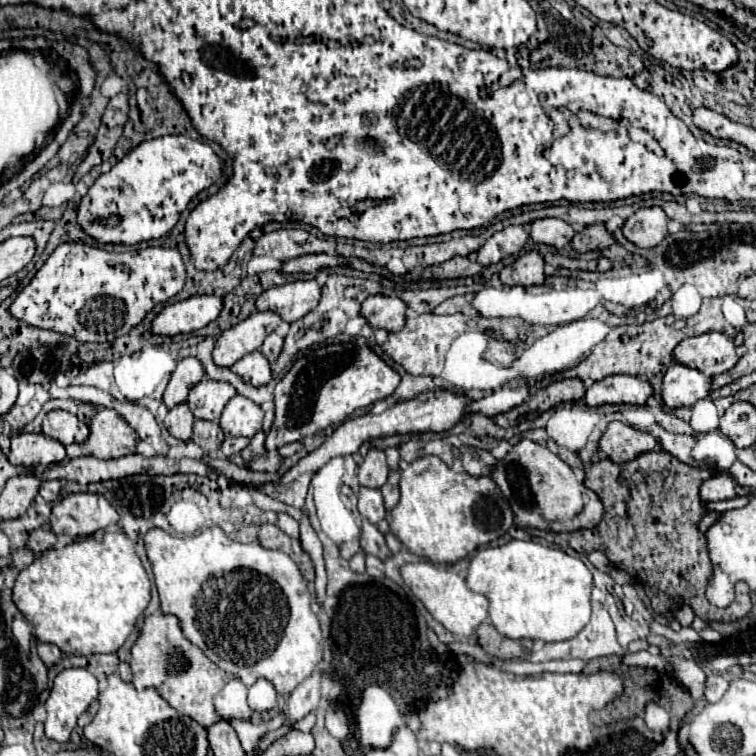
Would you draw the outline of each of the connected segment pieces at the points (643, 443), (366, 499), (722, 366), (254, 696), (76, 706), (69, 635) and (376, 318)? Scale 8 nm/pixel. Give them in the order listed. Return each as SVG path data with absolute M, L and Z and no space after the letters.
M610 422L604 436L600 438L600 452L602 456L610 458L612 462L630 462L644 452L652 452L656 440L648 432L640 432L622 422Z
M360 488L358 512L372 524L378 524L382 518L386 518L386 508L384 508L384 500L382 500L380 490Z
M706 332L682 340L674 348L674 360L688 368L696 368L706 376L730 370L738 362L734 338L722 332Z
M258 678L248 692L248 704L256 712L266 712L278 706L278 692L274 690L274 684L266 678Z
M68 668L62 670L54 678L54 686L50 690L50 696L46 700L46 722L44 722L44 734L50 740L56 742L70 742L70 734L76 728L76 720L92 700L98 698L98 680L86 670L86 668Z
M118 528L104 532L104 540L86 538L64 546L62 550L48 550L24 568L14 586L14 604L34 624L34 634L40 642L58 646L64 654L90 656L90 654L112 654L128 636L134 632L138 618L150 602L150 580L136 556L134 544Z
M370 296L362 304L360 316L366 318L366 322L372 328L384 328L388 332L398 332L404 326L406 304L400 298L388 298L388 296Z

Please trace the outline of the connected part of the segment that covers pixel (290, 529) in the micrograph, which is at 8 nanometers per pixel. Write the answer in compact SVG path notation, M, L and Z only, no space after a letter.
M278 514L278 524L276 524L282 532L286 532L290 538L298 538L298 522L292 518L292 516L288 516L288 514Z

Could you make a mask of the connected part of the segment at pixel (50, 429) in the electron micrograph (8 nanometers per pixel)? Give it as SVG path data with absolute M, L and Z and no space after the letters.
M50 410L44 416L42 432L50 438L56 438L64 446L74 442L84 442L88 438L88 426L66 410Z

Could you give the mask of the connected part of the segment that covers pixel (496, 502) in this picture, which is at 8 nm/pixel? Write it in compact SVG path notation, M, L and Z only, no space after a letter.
M424 456L414 460L400 474L400 502L390 514L390 530L412 554L428 558L434 564L446 566L456 564L478 546L484 546L502 536L504 532L508 532L512 520L514 520L512 508L490 476L474 478L470 474L456 474L438 456Z

